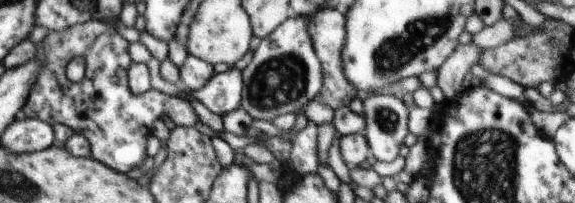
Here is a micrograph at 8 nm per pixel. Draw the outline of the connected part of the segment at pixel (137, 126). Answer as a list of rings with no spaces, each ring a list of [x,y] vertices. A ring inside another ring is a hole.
[[[90,21],[84,24],[73,25],[63,31],[49,30],[47,37],[36,43],[37,59],[41,61],[41,73],[37,77],[37,83],[33,85],[32,93],[28,103],[24,105],[23,111],[27,118],[37,118],[50,124],[65,125],[75,134],[83,135],[89,141],[90,152],[93,158],[103,165],[125,174],[133,167],[141,166],[145,155],[145,143],[147,135],[151,133],[147,125],[153,125],[162,115],[170,117],[175,125],[183,127],[193,127],[199,121],[189,101],[177,96],[170,96],[155,89],[142,94],[134,94],[128,84],[129,65],[129,42],[115,31],[115,27],[105,22]],[[75,57],[85,59],[85,76],[83,80],[76,84],[71,82],[65,75],[65,69],[69,61]]]

